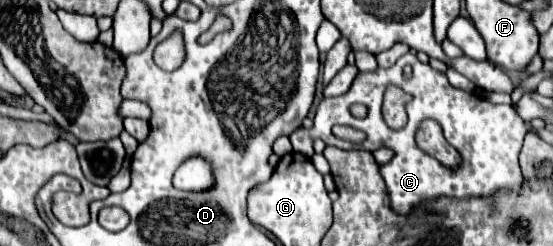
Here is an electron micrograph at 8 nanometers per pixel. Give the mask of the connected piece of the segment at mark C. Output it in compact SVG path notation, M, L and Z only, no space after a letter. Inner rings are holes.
M412 52L404 54L392 68L376 68L372 72L360 72L356 76L356 80L352 82L350 90L342 96L334 96L334 98L324 98L320 104L318 104L318 110L316 110L316 118L314 118L314 126L310 130L296 130L290 140L292 140L292 146L296 152L302 152L304 156L312 156L312 142L316 138L324 140L328 146L332 146L332 142L340 148L346 148L346 142L344 140L336 140L332 138L332 128L340 124L340 126L352 126L360 132L366 134L366 138L352 146L352 148L362 148L362 150L378 150L378 148L390 148L394 150L394 158L384 164L380 168L382 172L382 178L386 182L386 188L388 188L388 196L390 196L390 204L396 212L400 214L408 214L412 212L412 208L416 204L422 204L426 200L436 200L438 196L456 196L456 198L468 198L468 196L490 196L494 194L498 188L518 188L522 184L522 174L520 174L520 164L518 164L518 152L520 152L520 146L522 146L522 140L524 140L524 134L526 134L526 128L524 128L524 122L522 118L516 114L516 110L512 106L494 106L486 100L482 100L482 96L476 96L474 92L464 92L464 90L458 90L454 86L450 86L450 82L446 80L446 76L438 70L434 70L430 64L422 64ZM410 64L412 66L412 76L406 78L404 76L404 66ZM388 84L396 84L400 86L402 90L406 90L408 94L414 96L414 100L410 104L406 104L408 108L408 124L400 130L390 130L390 126L382 120L382 96L384 96L384 90ZM352 104L364 104L368 108L368 116L364 120L358 120L358 118L352 118L350 116L350 106ZM426 118L434 118L436 122L442 124L444 128L444 136L446 140L460 152L460 166L456 170L450 170L446 168L444 164L440 164L436 158L424 154L416 142L414 142L414 134L416 134L416 128L422 120Z

